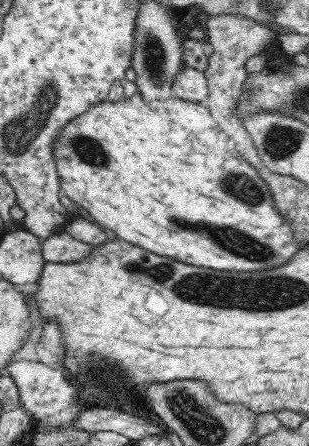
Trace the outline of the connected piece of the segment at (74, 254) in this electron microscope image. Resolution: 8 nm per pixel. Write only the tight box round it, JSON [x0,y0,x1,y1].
[41,232,92,262]

